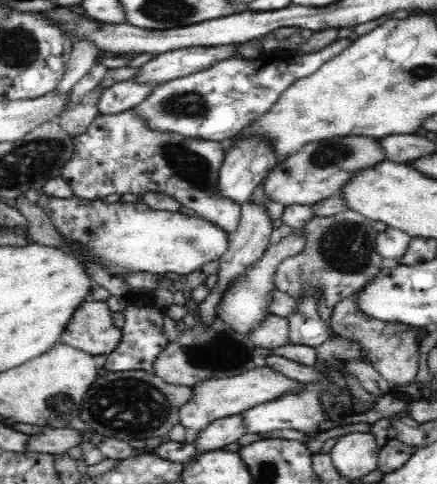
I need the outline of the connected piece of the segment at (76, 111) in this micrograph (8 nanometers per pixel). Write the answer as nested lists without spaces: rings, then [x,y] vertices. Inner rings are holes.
[[[95,87],[93,91],[89,91],[79,105],[71,107],[71,109],[66,109],[60,116],[60,126],[67,132],[70,132],[70,135],[77,137],[78,135],[83,135],[89,124],[95,117],[98,115],[97,106],[99,98],[102,96],[101,92],[104,92],[104,89]]]

